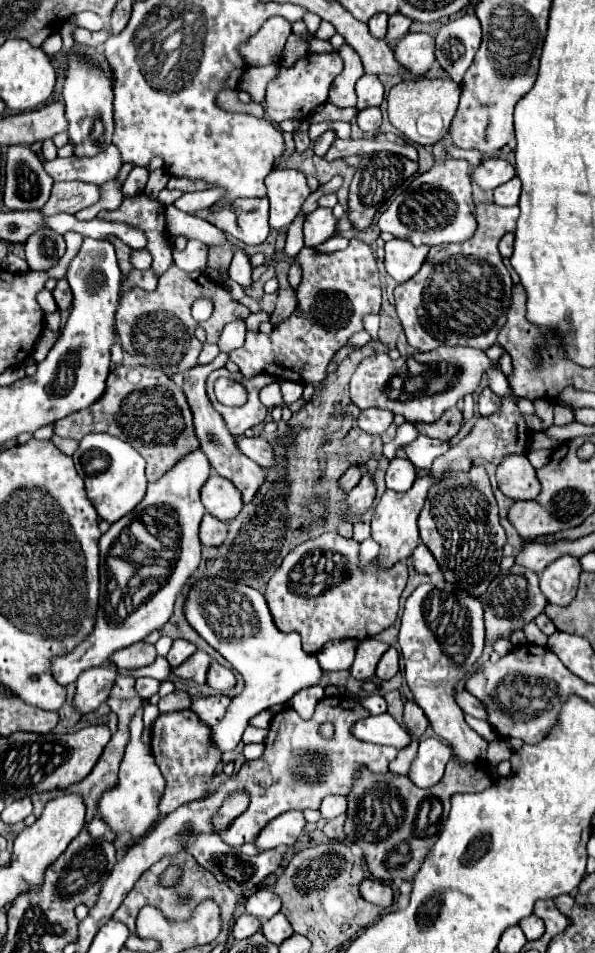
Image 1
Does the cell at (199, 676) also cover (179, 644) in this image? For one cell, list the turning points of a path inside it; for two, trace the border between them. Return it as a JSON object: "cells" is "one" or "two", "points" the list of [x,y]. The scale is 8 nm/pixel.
{"cells":"two","points":[[171,668],[176,668],[182,665],[182,663],[184,663],[184,661],[187,661],[188,657],[191,657],[197,650]]}

